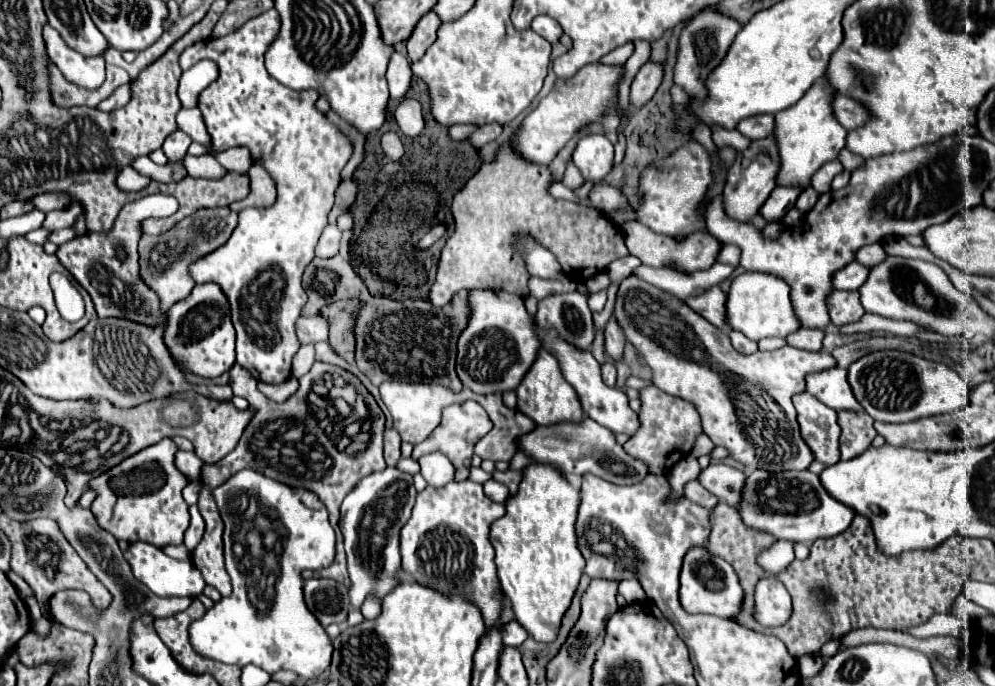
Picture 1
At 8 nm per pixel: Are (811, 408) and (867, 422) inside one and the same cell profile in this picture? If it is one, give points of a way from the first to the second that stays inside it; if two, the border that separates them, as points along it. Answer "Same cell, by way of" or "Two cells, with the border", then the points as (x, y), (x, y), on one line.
Two cells, with the border (836, 410), (837, 421), (840, 427), (840, 460)

